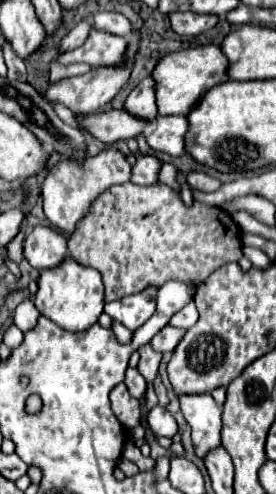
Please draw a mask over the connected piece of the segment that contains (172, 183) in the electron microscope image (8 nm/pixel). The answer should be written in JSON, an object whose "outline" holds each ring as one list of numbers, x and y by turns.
{"outline":[[162,164,160,172,158,172,158,180,168,184,170,188,174,188,178,192,178,184,176,184,176,168,172,164]]}

